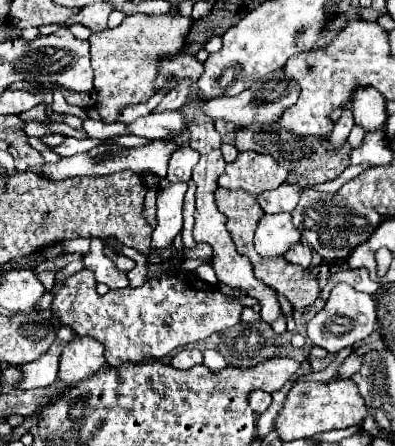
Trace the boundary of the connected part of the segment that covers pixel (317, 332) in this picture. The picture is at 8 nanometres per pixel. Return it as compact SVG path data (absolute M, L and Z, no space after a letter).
M337 283L325 307L307 323L307 337L313 341L313 345L323 347L329 353L339 353L343 347L355 345L365 337L369 337L375 329L375 323L377 323L377 315L375 315L373 297L355 291L347 283Z

